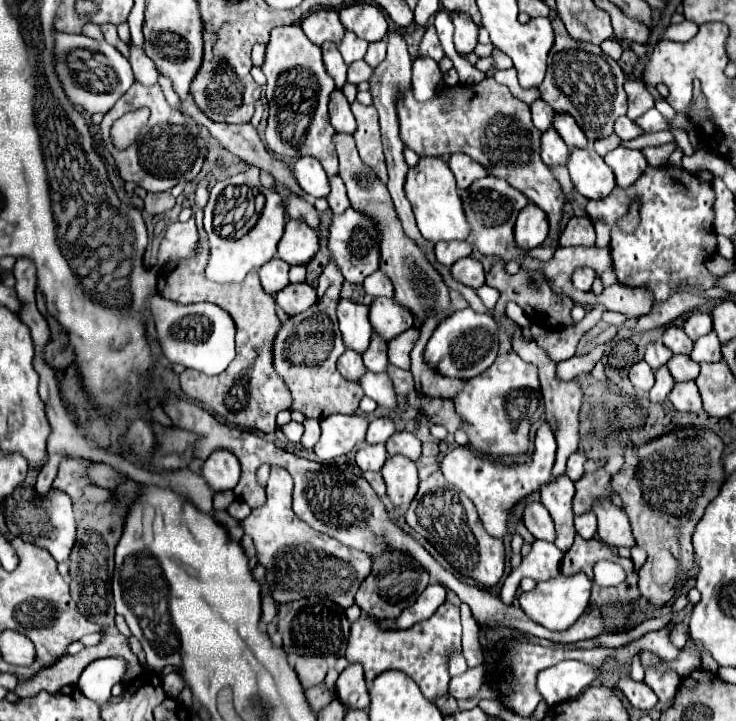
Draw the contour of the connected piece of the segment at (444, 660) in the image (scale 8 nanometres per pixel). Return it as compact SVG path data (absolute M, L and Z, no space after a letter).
M444 602L436 614L424 622L414 624L408 630L382 630L374 618L362 616L358 622L352 624L346 660L350 664L358 662L364 666L366 682L370 684L378 674L386 670L402 670L408 674L422 690L422 694L434 702L442 694L448 694L448 656L452 652L460 652L462 640L462 624L460 624L460 608Z

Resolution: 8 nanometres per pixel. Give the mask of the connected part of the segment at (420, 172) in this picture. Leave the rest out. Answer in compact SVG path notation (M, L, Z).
M434 156L420 158L416 168L412 168L408 172L404 190L406 190L406 196L412 204L418 230L428 242L468 240L470 238L472 228L468 226L466 214L464 214L464 208L462 208L462 200L458 196L456 180L454 180L454 174L450 172L450 168L444 160L434 158Z

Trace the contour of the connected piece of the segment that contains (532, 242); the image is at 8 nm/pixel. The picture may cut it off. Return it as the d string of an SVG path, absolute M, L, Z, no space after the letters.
M530 202L528 206L524 206L524 210L520 210L514 234L516 244L524 250L540 246L548 236L548 216L544 214L544 210Z

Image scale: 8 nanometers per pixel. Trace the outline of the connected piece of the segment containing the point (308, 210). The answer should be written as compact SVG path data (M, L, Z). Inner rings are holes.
M292 194L290 202L288 202L288 214L290 214L290 218L306 222L308 226L314 226L314 230L318 230L320 216L318 216L316 208L306 198L298 198Z

